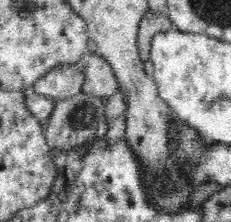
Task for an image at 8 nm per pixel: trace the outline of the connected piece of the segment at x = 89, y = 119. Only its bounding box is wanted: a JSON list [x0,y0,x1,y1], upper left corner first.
[42,91,104,151]

